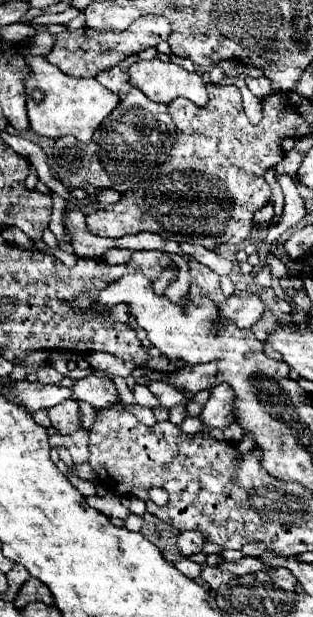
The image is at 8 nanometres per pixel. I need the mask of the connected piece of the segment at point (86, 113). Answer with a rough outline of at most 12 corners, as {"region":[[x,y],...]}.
{"region":[[25,57],[31,129],[89,143],[119,97]]}

